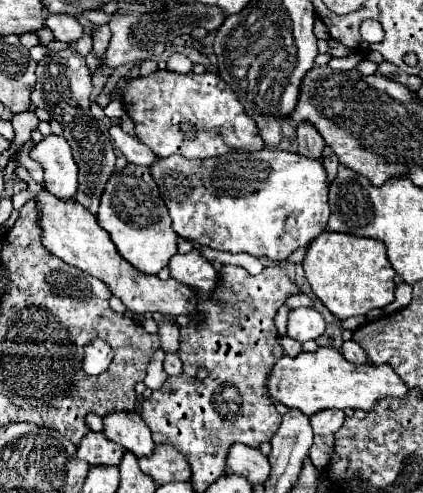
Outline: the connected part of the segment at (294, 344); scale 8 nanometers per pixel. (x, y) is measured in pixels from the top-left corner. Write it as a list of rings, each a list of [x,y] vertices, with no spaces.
[[[281,337],[281,345],[283,345],[285,355],[289,355],[289,357],[295,357],[301,353],[301,343],[291,339],[291,337]]]

